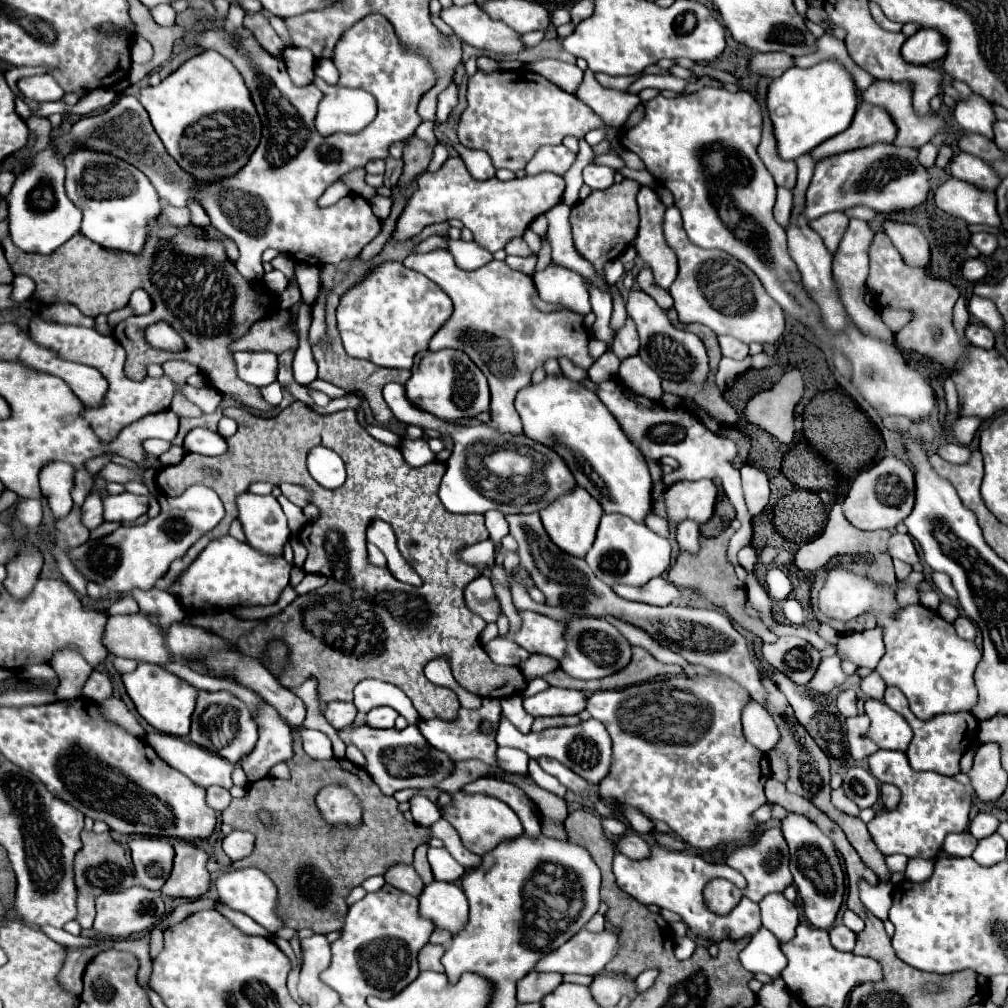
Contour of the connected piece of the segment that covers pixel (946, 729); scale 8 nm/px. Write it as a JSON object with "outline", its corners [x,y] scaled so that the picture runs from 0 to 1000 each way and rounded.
{"outline":[[[880,683],[876,696],[892,706],[904,720],[906,724],[906,734],[900,742],[900,752],[904,756],[904,762],[910,766],[930,766],[936,770],[947,770],[953,766],[951,754],[959,742],[965,740],[969,732],[969,712],[963,706],[947,706],[947,708],[930,708],[928,712],[916,716],[906,710],[906,706],[900,700],[900,692],[892,683]]]}

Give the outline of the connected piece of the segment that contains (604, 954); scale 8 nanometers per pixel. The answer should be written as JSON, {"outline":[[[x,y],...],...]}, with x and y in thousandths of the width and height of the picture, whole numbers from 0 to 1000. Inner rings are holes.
{"outline":[[[576,923],[559,938],[539,948],[537,954],[531,956],[531,962],[592,968],[608,950],[610,942],[612,942],[610,923],[598,923],[594,927]]]}

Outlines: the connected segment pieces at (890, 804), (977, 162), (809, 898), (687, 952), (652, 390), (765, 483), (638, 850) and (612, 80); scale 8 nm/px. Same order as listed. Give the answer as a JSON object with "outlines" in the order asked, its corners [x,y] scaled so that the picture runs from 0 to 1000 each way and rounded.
{"outlines":[[[[876,778],[874,780],[874,794],[880,804],[888,804],[888,800],[892,800],[892,796],[894,796],[894,786],[886,778]]],[[[959,151],[947,153],[941,161],[941,169],[943,169],[943,175],[963,181],[977,188],[987,188],[993,181],[985,171],[985,167],[981,167],[981,163],[977,163],[973,157]]],[[[781,808],[775,815],[775,825],[781,833],[783,845],[785,845],[785,867],[787,877],[797,893],[797,905],[799,911],[809,921],[822,921],[830,909],[830,903],[836,895],[838,887],[838,869],[832,857],[832,849],[828,845],[828,839],[822,829],[818,829],[809,815],[795,808]]],[[[684,929],[672,931],[672,933],[670,933],[670,948],[672,948],[672,952],[682,952],[682,950],[688,946],[689,938],[691,938],[691,937],[689,937]]],[[[620,355],[614,365],[614,377],[634,393],[652,397],[656,395],[656,377],[654,373],[634,355]]],[[[737,462],[735,466],[735,478],[737,478],[737,490],[739,500],[743,506],[743,512],[749,514],[757,508],[757,504],[763,498],[763,476],[755,464],[749,462]]],[[[632,827],[610,831],[608,835],[610,835],[612,845],[616,845],[620,849],[626,849],[626,851],[642,851],[644,849],[644,837]]],[[[590,73],[592,81],[594,81],[596,85],[600,85],[600,87],[608,87],[608,89],[620,89],[620,87],[622,87],[624,83],[628,83],[634,75],[636,75],[636,73],[632,73],[632,75],[610,77],[610,75],[602,75],[602,73]]]]}

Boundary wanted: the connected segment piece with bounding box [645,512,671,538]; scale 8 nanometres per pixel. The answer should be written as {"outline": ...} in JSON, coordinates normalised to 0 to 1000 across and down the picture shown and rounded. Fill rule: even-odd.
{"outline":[[[646,508],[646,510],[640,514],[640,520],[642,520],[642,522],[648,526],[648,528],[652,528],[652,530],[658,530],[658,534],[664,534],[664,530],[666,530],[662,516],[654,514],[650,508]]]}

